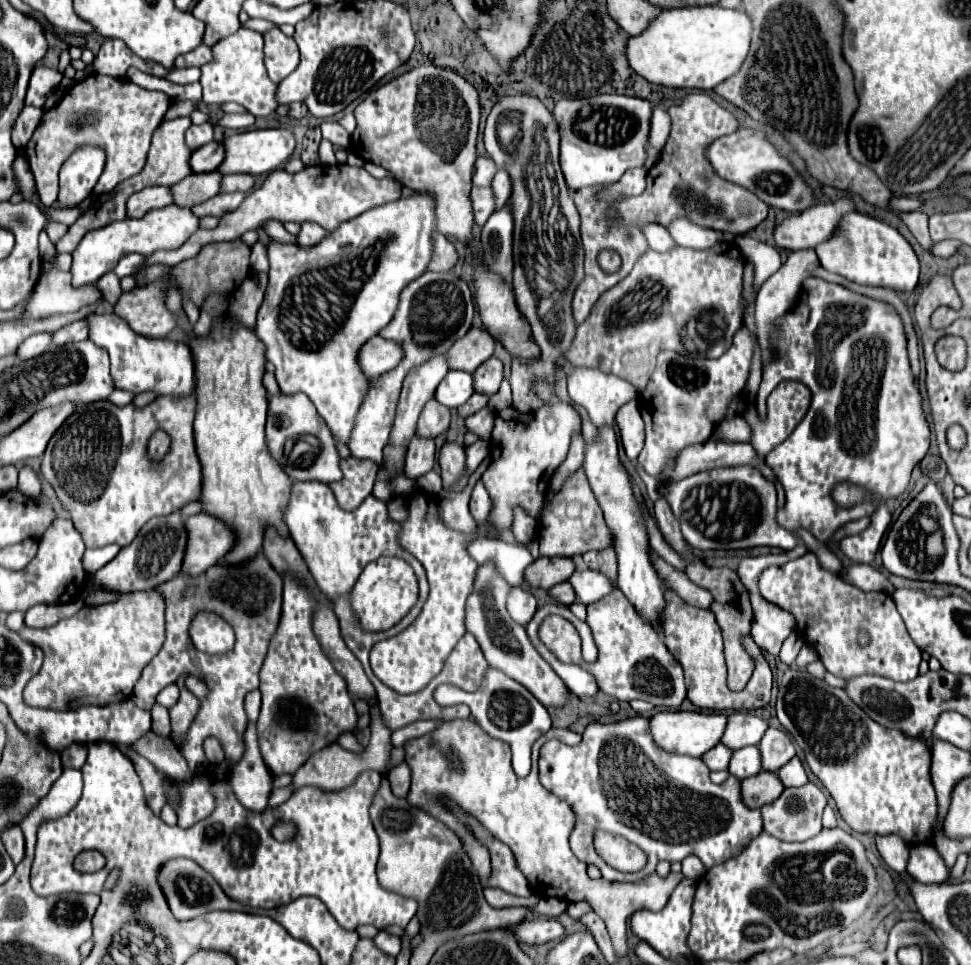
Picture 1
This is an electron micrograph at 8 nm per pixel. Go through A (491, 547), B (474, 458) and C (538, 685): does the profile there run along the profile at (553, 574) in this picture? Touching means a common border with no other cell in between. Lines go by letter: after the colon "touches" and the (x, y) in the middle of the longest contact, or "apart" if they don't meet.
A: touches (524, 574)
B: apart
C: apart

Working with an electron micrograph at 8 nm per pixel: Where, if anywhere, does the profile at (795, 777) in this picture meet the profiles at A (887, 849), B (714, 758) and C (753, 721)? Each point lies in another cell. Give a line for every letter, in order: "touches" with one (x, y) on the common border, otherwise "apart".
A: apart
B: apart
C: apart

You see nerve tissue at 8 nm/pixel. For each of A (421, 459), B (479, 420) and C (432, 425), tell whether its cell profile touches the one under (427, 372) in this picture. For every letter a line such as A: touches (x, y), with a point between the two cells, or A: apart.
A: touches (406, 451)
B: apart
C: touches (420, 413)

